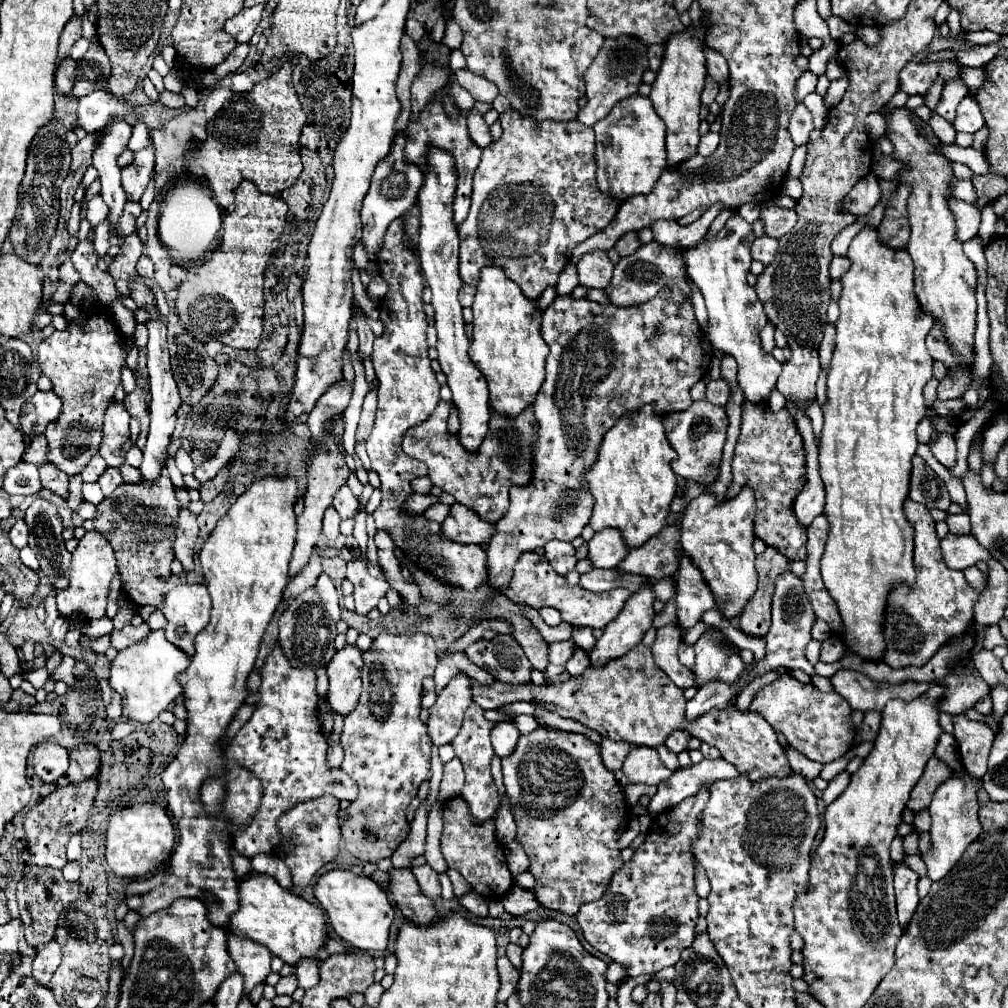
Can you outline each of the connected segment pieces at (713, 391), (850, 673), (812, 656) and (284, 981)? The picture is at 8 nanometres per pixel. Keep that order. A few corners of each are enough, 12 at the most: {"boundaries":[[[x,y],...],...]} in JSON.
{"boundaries":[[[722,378],[708,382],[706,400],[726,406],[730,388]],[[838,670],[830,680],[852,708],[882,712],[886,702],[908,702],[926,684],[874,684],[854,670]],[[810,640],[806,646],[806,658],[816,664],[820,658],[820,640]],[[296,976],[280,978],[276,994],[292,996],[298,988]]]}

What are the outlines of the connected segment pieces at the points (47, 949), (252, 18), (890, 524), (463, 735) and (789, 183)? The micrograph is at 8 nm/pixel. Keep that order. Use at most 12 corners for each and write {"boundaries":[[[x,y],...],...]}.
{"boundaries":[[[50,940],[36,952],[34,978],[48,984],[60,964],[60,944]],[[264,4],[230,18],[224,32],[238,44],[252,38]],[[868,222],[842,276],[820,562],[882,658],[908,498],[934,318]],[[478,704],[452,740],[466,772],[462,798],[476,822],[492,818],[490,728]],[[788,178],[782,190],[792,198],[798,200],[802,196],[800,180]]]}

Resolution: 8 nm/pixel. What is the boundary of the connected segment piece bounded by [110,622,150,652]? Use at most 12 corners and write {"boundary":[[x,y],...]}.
{"boundary":[[128,624],[112,630],[112,646],[120,652],[142,642],[150,634],[150,626],[138,628]]}

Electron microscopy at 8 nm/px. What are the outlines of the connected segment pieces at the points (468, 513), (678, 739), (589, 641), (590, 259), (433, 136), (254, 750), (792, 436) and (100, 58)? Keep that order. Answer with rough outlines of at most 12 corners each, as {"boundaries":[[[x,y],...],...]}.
{"boundaries":[[[454,502],[440,534],[458,544],[488,544],[494,526]],[[674,730],[666,744],[672,752],[682,752],[688,746],[690,734]],[[574,628],[572,640],[578,646],[594,648],[590,628]],[[602,250],[576,264],[580,284],[606,288],[614,264]],[[438,102],[408,128],[406,160],[426,166],[428,144],[454,154],[454,222],[468,216],[472,176],[482,148],[466,116],[450,120]],[[276,642],[226,758],[262,782],[234,848],[278,844],[298,800],[358,788],[326,760],[316,674]],[[742,404],[734,480],[756,492],[756,536],[806,560],[792,512],[806,482],[786,408]],[[92,44],[74,72],[74,96],[106,88],[110,62]]]}

